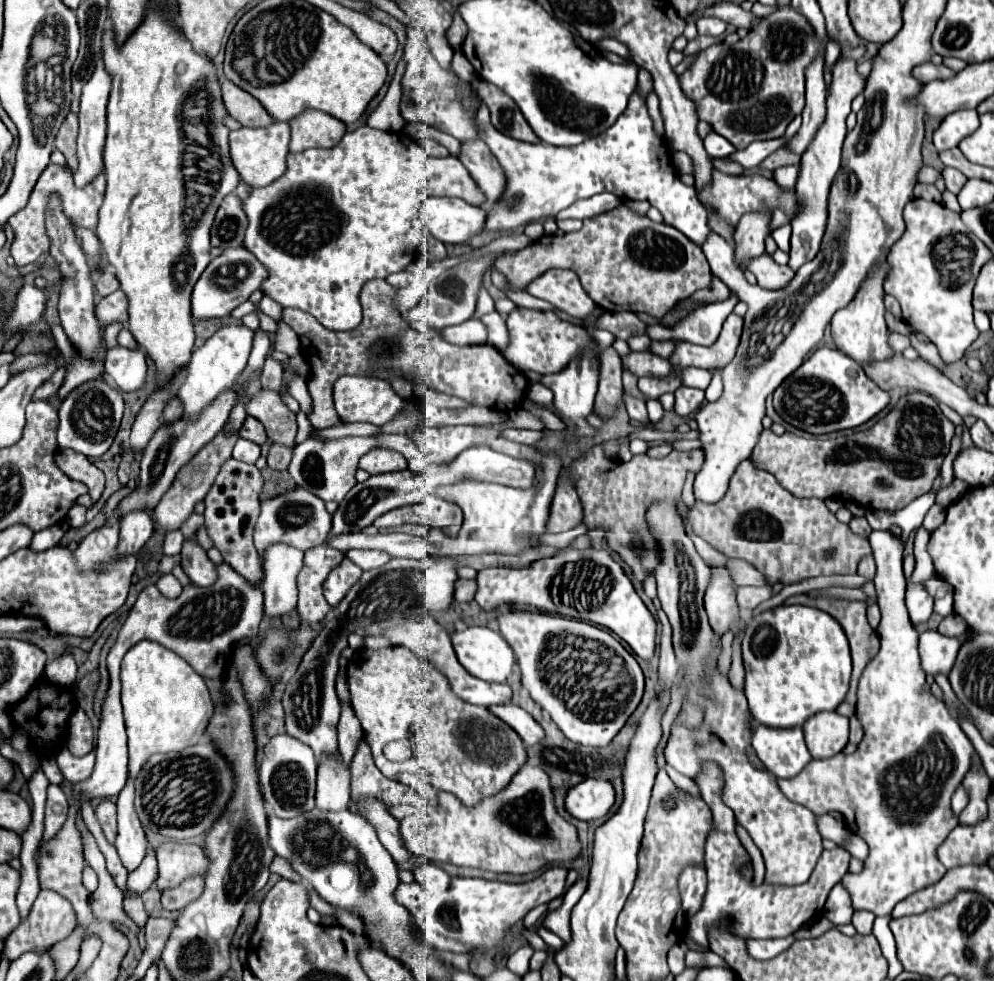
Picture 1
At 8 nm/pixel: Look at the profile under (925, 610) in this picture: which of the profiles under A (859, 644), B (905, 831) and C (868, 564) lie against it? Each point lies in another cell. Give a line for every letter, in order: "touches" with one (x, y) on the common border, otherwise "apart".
A: apart
B: touches (907, 609)
C: apart

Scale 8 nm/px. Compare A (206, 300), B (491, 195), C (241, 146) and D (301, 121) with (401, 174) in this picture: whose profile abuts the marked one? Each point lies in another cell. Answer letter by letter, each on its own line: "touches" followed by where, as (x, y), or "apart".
A: touches (259, 262)
B: touches (473, 179)
C: touches (276, 178)
D: touches (319, 147)

